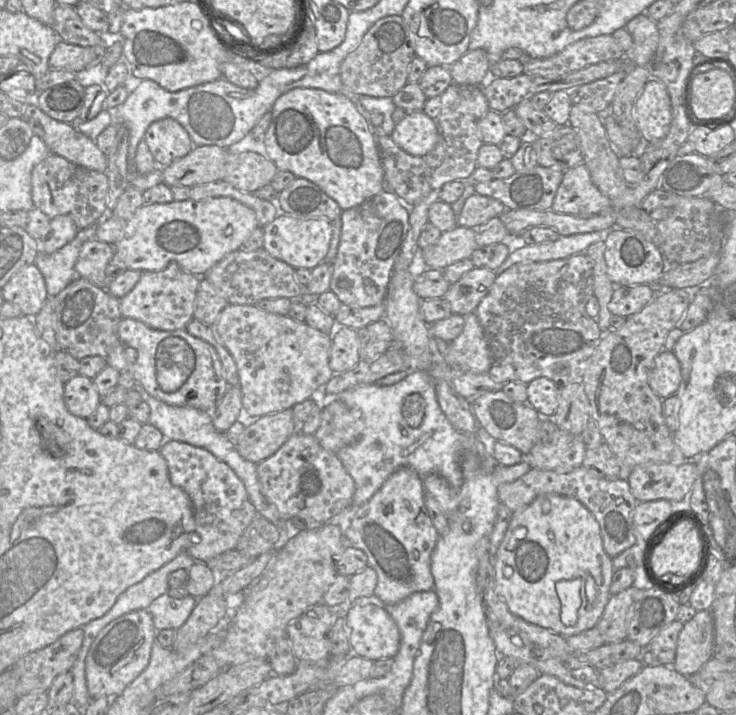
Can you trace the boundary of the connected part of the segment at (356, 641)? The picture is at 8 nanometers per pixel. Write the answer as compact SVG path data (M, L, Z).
M354 603L348 610L346 623L350 628L350 646L352 654L371 661L394 658L400 647L400 630L385 607L369 603L360 605Z

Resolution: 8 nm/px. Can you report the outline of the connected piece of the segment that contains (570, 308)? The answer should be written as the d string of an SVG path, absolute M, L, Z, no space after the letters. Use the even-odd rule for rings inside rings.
M579 253L577 255L570 256L569 258L560 260L530 264L515 264L498 275L489 293L481 300L475 309L475 314L483 329L491 357L491 368L488 375L495 381L502 384L520 382L528 385L532 380L539 377L546 377L552 380L559 388L563 388L574 382L580 382L585 369L589 364L589 359L592 357L604 334L604 332L599 329L597 322L586 313L586 305L593 296L592 263L584 253Z

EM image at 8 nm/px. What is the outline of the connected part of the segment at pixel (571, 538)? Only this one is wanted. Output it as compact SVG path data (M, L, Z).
M542 494L521 510L513 513L505 536L493 558L493 567L496 579L496 593L506 603L510 612L531 624L546 628L565 638L580 634L597 626L611 598L610 587L615 572L613 559L607 555L603 547L600 525L592 513L578 500L558 494Z

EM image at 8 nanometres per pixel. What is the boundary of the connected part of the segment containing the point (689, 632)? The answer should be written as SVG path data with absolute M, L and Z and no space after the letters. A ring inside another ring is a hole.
M710 610L698 611L681 630L672 667L689 677L696 674L714 654L714 619Z

